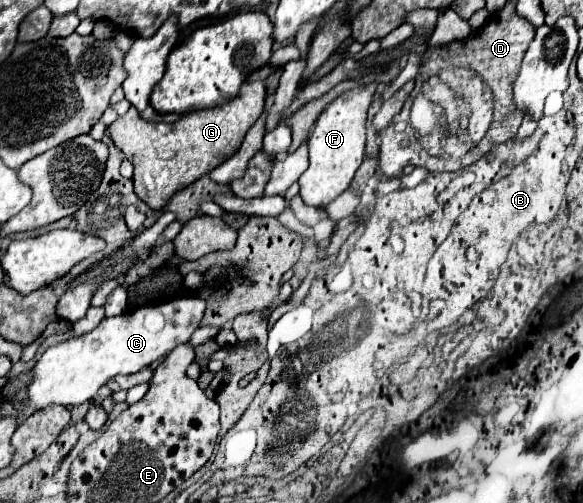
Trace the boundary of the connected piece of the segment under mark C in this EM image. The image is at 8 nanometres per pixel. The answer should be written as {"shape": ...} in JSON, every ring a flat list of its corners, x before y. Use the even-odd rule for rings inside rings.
{"shape":[[179,297,155,307,141,307,127,315,105,317,93,331,81,335,79,339,69,339,51,347,33,367,33,379,27,385,23,409,35,413,53,403,69,407,91,401,99,387,115,375,137,373,153,361,169,355,173,347,185,343,199,327,205,305,207,303,197,297]]}

